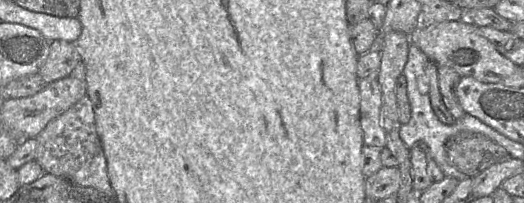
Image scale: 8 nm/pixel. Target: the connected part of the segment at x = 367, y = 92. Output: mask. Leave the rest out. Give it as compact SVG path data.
M358 79L360 126L364 145L383 149L385 131L381 125L381 89L377 79Z

